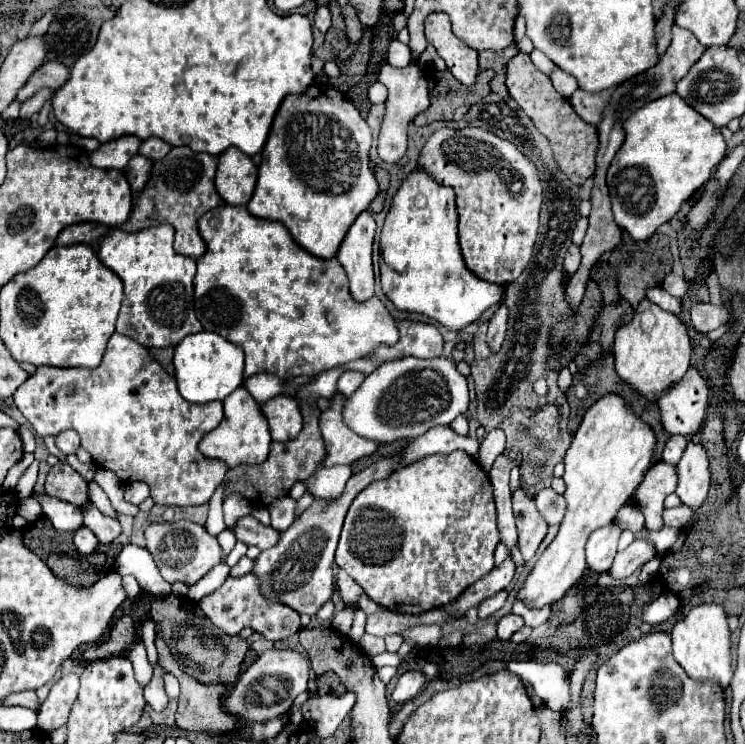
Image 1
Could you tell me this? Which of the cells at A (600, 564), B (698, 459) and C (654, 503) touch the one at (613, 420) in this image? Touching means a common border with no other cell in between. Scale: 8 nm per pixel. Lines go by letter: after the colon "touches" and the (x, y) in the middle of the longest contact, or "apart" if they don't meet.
A: touches (588, 539)
B: apart
C: touches (642, 481)

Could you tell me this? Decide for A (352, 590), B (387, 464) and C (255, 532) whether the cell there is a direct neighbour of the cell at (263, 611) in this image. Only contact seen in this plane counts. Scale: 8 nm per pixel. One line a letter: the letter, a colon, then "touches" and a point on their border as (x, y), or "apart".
A: apart
B: touches (270, 597)
C: apart

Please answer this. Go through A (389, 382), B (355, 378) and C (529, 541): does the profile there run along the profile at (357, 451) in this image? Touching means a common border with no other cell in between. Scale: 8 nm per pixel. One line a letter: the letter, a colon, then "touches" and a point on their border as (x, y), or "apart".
A: touches (353, 428)
B: touches (342, 392)
C: apart

